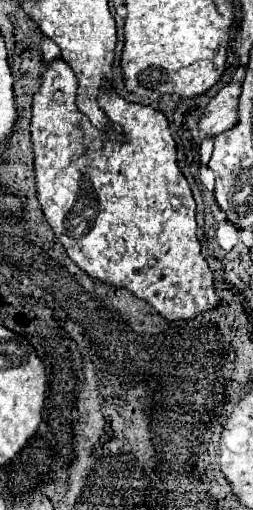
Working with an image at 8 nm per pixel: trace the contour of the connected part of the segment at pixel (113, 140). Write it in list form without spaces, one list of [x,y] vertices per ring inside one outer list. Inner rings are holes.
[[[62,57],[46,63],[44,71],[42,71],[42,85],[40,89],[34,93],[34,103],[32,103],[32,123],[30,123],[30,131],[32,131],[32,145],[34,145],[34,165],[36,165],[36,185],[38,185],[38,201],[42,205],[42,211],[44,211],[44,217],[46,221],[50,223],[50,227],[54,229],[56,237],[60,239],[60,243],[64,245],[68,257],[80,265],[80,269],[84,269],[86,273],[90,273],[92,277],[100,279],[100,281],[106,281],[110,285],[116,285],[116,287],[126,287],[128,291],[132,291],[136,297],[142,297],[146,299],[162,317],[166,319],[190,319],[190,317],[196,317],[198,313],[202,311],[208,311],[212,307],[218,305],[218,295],[214,293],[214,283],[212,283],[212,271],[202,255],[202,245],[196,237],[196,203],[194,203],[194,197],[192,197],[192,189],[184,177],[184,173],[180,171],[178,167],[178,153],[176,153],[176,141],[170,133],[170,127],[168,127],[168,119],[162,111],[158,109],[152,109],[152,107],[144,107],[140,103],[130,103],[126,101],[124,97],[120,97],[112,83],[104,81],[102,83],[102,89],[100,89],[100,107],[102,111],[106,113],[106,117],[110,119],[110,127],[108,129],[98,129],[90,123],[90,119],[78,111],[76,107],[76,93],[78,93],[78,79],[76,75],[72,73],[72,69],[68,67],[66,61],[62,61]],[[114,125],[120,125],[122,127],[122,133],[118,133],[116,129],[112,129]]]

